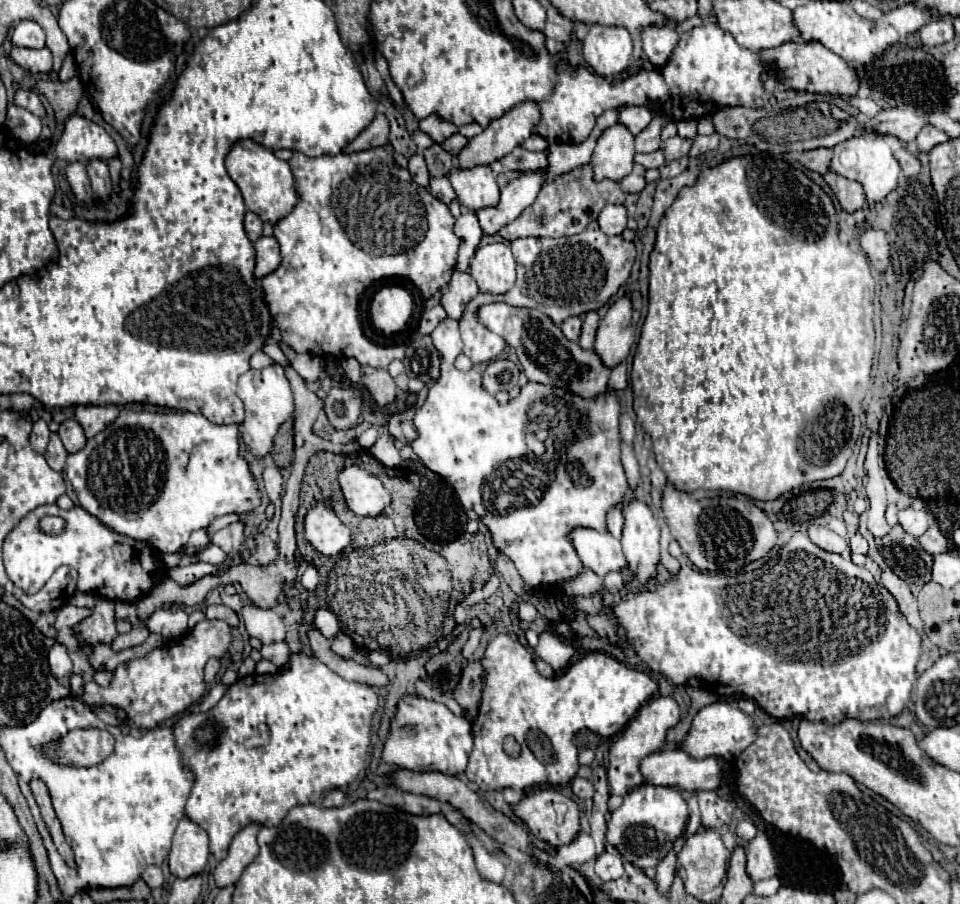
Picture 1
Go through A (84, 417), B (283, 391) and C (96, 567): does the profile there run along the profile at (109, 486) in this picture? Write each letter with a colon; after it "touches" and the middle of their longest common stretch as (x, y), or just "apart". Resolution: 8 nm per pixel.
A: touches (104, 428)
B: touches (240, 433)
C: touches (117, 531)

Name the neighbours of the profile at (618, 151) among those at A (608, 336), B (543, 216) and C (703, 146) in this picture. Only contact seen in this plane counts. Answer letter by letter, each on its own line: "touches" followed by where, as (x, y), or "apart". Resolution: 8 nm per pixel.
A: apart
B: touches (602, 179)
C: apart

